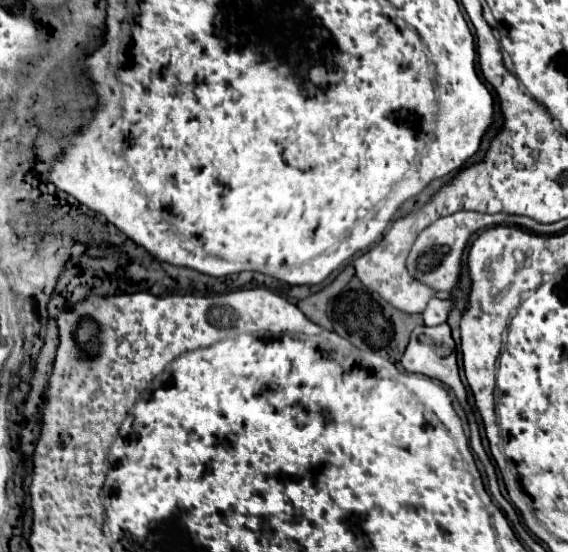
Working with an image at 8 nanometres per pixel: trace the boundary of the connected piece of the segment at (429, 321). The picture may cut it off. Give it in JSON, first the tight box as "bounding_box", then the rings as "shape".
{"bounding_box":[422,297,452,325],"shape":[[[432,297],[432,299],[428,301],[428,305],[426,305],[426,309],[422,311],[424,325],[440,325],[440,323],[446,323],[450,307],[452,307],[452,299],[442,301],[442,299],[438,299],[438,297]]]}

